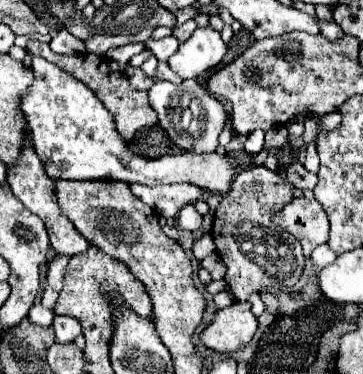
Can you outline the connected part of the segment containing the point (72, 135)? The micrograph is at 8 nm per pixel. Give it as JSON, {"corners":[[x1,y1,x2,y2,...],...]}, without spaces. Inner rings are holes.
{"corners":[[32,56,32,70,34,70,34,84,30,86,28,94,22,98,22,110,28,118,28,128,32,136,32,144,36,154,40,156,46,174,50,178,66,178,66,180,120,180,126,184,172,184,172,182,190,182,210,192,228,192,230,182,234,176,234,160,220,156,220,154,206,154,200,158,198,154,186,152,176,156,160,156,160,158,142,158,138,154,132,154,126,142,120,138,116,130,116,122,112,114,102,106,102,102,94,96,90,88,86,88,82,82,74,80,70,74,60,70,56,64,42,60,38,56]]}

